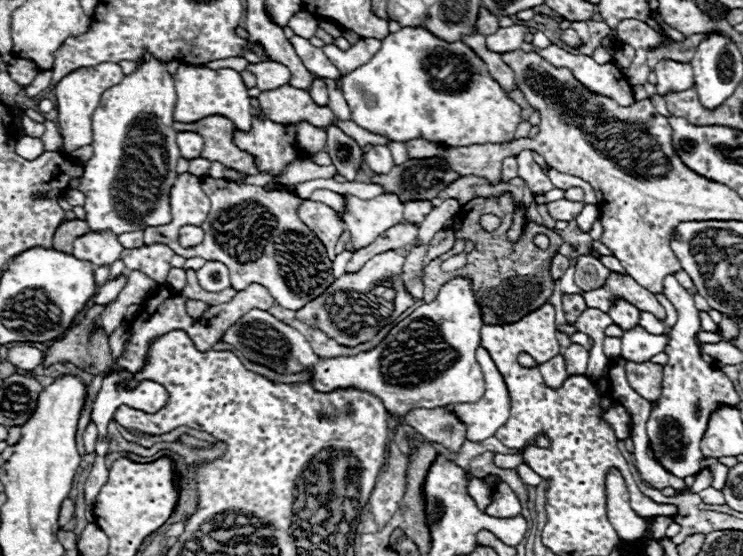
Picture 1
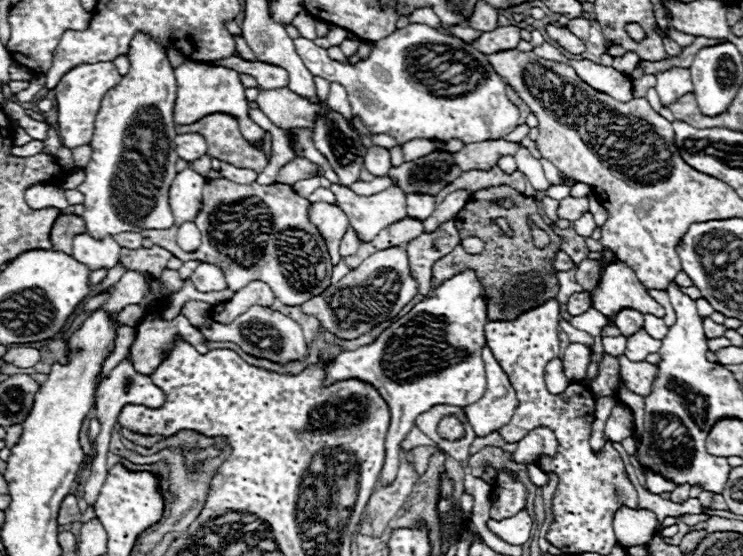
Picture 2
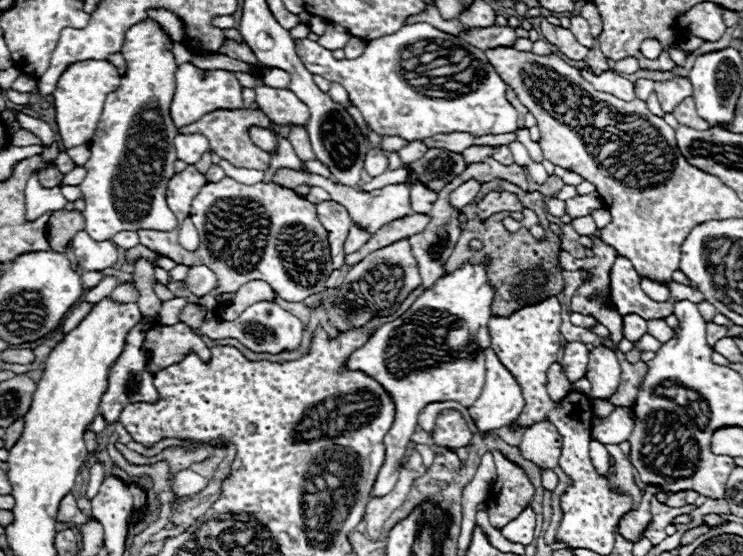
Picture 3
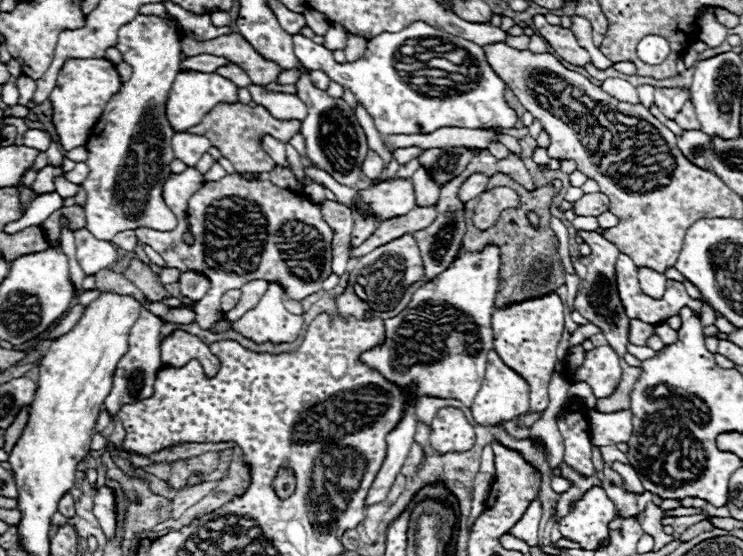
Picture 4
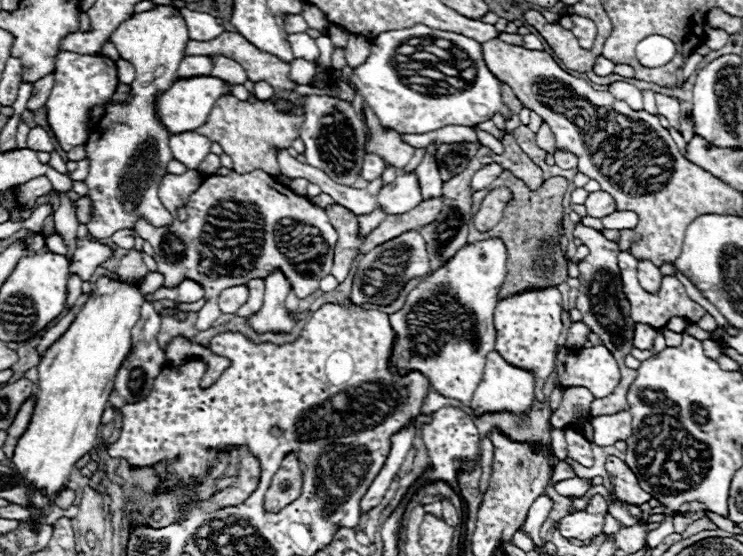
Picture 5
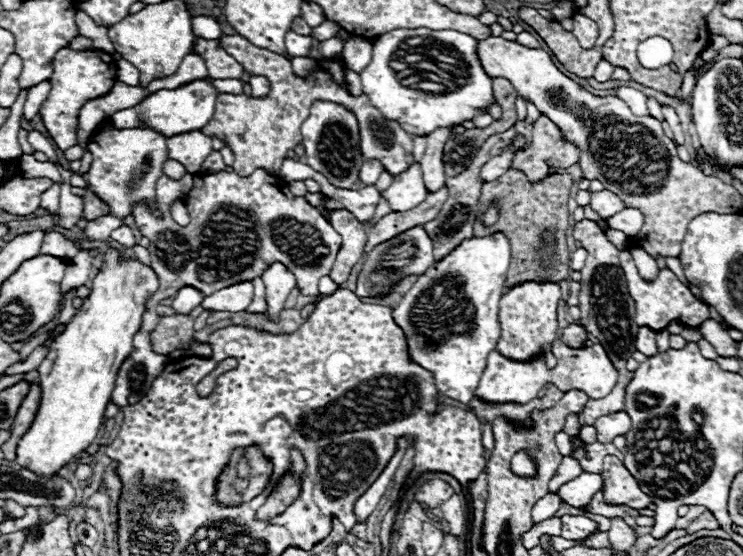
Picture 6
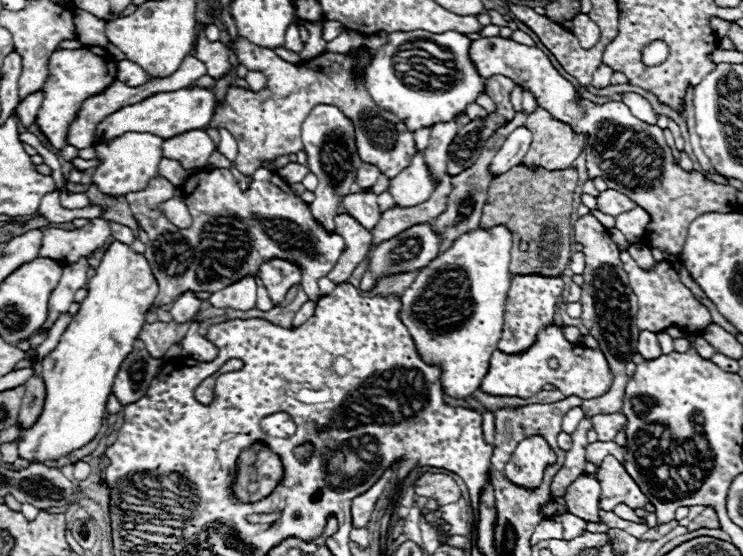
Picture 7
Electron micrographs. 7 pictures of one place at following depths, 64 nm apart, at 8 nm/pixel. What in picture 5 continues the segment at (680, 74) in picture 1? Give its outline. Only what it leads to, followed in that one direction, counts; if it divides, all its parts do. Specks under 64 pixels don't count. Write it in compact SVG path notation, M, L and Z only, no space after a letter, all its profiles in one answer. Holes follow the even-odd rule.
M656 94L656 104L658 104L658 112L670 122L670 126L680 132L680 106L678 106L678 100Z

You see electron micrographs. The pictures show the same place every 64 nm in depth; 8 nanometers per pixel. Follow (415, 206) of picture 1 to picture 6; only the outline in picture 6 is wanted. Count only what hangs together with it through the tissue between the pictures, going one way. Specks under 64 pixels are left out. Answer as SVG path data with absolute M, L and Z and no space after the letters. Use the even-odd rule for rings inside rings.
M436 128L428 134L428 146L426 154L420 160L424 182L430 192L436 192L440 186L444 186L444 144L452 138L452 128Z

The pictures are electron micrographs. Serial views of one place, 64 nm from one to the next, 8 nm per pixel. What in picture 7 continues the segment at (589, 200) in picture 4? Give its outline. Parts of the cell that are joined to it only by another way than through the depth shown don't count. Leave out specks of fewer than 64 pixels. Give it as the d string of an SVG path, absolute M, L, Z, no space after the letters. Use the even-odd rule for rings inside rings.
M604 190L596 200L598 200L598 210L604 214L610 214L610 216L618 216L618 214L634 210L638 206L636 202L628 200L628 196L624 196L622 192L616 192L616 190Z

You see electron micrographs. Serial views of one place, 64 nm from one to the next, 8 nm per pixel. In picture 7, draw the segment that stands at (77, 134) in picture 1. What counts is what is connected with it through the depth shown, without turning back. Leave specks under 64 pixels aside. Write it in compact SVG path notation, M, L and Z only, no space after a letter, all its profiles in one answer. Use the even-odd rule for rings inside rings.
M86 46L76 50L56 50L48 60L48 80L42 88L44 100L36 118L40 132L46 136L48 144L54 148L66 146L66 132L70 122L76 118L78 108L82 102L94 94L104 92L116 80L116 60L106 48L100 46ZM86 50L86 54L80 54Z

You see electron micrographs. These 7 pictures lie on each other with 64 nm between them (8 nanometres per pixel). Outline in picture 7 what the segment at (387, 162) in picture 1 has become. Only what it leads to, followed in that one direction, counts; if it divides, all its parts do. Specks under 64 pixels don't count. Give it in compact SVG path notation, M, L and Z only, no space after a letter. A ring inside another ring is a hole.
M362 164L360 166L360 172L356 172L356 184L364 190L364 188L372 188L374 182L378 180L380 176L380 170L372 164Z

